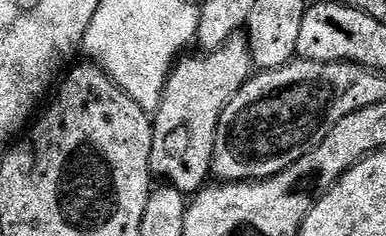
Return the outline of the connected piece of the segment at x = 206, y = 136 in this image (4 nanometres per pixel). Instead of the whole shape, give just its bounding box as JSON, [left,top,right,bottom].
[150,36,255,196]

